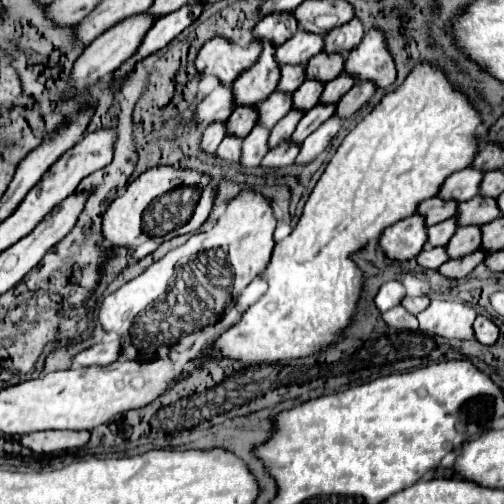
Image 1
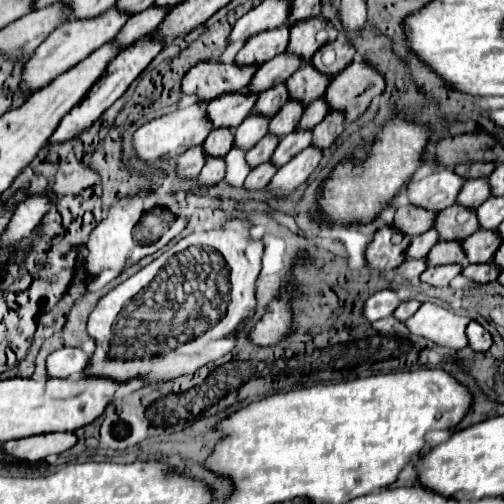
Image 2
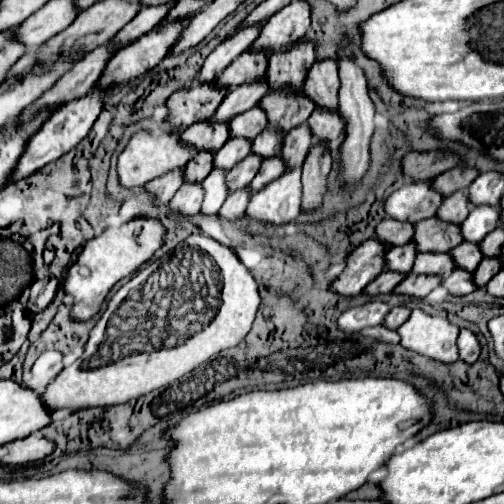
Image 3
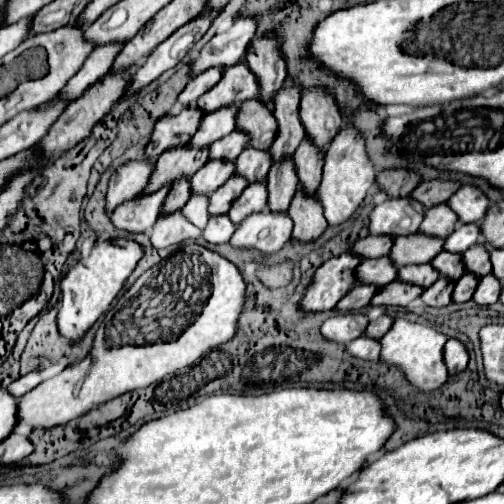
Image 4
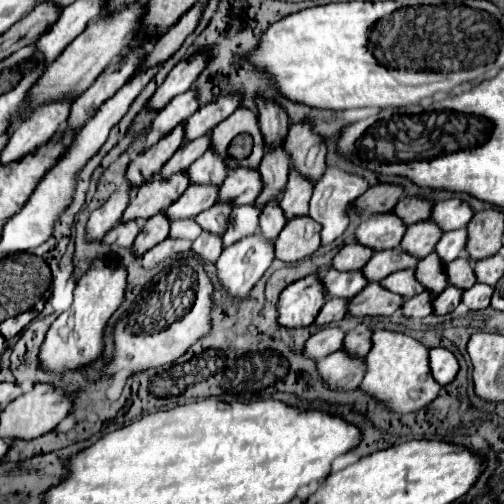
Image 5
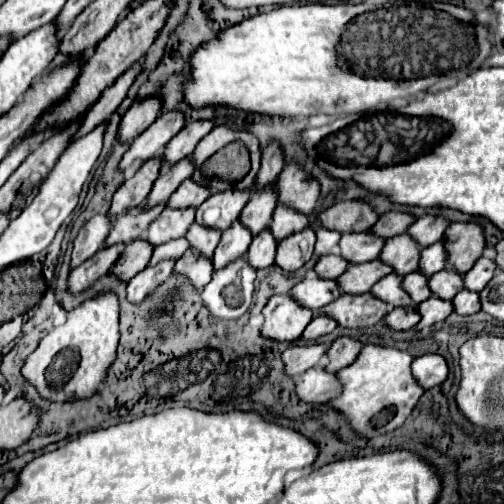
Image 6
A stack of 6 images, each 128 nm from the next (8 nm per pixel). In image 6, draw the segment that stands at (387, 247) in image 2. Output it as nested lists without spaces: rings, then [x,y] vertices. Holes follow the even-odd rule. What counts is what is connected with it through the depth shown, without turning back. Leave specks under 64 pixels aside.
[[[290,294],[272,296],[262,314],[266,318],[262,326],[264,336],[282,342],[298,340],[308,322],[314,318],[314,312],[308,308],[300,308],[300,304],[296,304],[296,300]]]

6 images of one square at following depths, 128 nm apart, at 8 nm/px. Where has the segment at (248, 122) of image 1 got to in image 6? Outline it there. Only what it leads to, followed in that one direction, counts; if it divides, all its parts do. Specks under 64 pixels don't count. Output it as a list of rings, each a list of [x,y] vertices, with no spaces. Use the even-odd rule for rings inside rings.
[[[140,238],[132,240],[124,246],[120,258],[110,270],[128,282],[132,276],[136,276],[136,272],[140,272],[140,268],[144,268],[150,262],[152,252],[154,252],[154,246],[148,240],[140,240]]]

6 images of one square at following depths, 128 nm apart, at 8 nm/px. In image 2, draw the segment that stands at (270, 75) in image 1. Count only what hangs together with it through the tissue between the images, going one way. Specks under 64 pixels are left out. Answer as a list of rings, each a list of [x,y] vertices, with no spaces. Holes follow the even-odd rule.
[[[228,92],[224,96],[214,98],[208,104],[208,116],[212,116],[214,128],[226,126],[226,128],[236,128],[244,116],[248,116],[258,100],[258,94],[250,92]]]

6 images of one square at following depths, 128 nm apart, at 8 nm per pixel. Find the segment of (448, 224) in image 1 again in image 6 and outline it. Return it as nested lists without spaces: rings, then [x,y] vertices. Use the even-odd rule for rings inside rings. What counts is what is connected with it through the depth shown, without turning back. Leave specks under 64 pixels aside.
[[[306,278],[300,284],[296,284],[290,294],[294,296],[294,300],[298,300],[302,306],[310,308],[310,310],[318,310],[330,302],[334,302],[336,298],[340,298],[344,292],[338,284],[338,280],[324,280],[324,278]]]

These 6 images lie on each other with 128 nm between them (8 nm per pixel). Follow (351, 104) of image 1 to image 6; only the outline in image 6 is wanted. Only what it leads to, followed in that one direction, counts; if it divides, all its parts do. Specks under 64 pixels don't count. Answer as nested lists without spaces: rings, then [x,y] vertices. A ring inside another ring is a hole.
[[[306,226],[302,232],[290,234],[288,238],[278,242],[276,264],[286,272],[302,268],[312,258],[314,244],[316,244],[316,234],[310,226]]]

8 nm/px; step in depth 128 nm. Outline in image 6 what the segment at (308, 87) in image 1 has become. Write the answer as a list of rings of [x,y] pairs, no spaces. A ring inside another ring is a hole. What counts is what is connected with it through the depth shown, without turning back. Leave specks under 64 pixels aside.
[[[224,190],[220,194],[212,194],[196,212],[196,220],[210,228],[226,230],[236,216],[240,216],[244,204],[248,204],[252,190]]]

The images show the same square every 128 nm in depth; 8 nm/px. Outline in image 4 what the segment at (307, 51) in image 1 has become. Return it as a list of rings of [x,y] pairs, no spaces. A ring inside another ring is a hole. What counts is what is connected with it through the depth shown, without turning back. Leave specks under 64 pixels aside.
[[[234,104],[208,112],[208,116],[202,118],[198,132],[192,136],[190,146],[206,148],[212,142],[216,142],[220,136],[226,136],[228,132],[232,132],[232,128],[236,128],[236,114],[238,114],[238,106]]]

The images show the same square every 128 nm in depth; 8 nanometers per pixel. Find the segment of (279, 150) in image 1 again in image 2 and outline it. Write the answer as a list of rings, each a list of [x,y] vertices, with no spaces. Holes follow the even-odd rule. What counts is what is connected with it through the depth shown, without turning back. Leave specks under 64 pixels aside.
[[[264,162],[264,164],[260,164],[258,168],[254,168],[248,174],[248,180],[244,182],[244,188],[248,188],[248,190],[260,190],[260,188],[264,188],[272,180],[272,176],[276,172],[278,172],[278,166],[276,164]]]

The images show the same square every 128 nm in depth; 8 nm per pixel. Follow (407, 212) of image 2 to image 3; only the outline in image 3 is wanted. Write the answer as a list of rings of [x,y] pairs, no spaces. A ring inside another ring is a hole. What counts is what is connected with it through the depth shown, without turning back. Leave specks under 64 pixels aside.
[[[384,218],[376,226],[376,236],[380,240],[386,240],[392,246],[408,244],[414,238],[414,224],[400,222],[400,220],[392,220],[392,218]]]

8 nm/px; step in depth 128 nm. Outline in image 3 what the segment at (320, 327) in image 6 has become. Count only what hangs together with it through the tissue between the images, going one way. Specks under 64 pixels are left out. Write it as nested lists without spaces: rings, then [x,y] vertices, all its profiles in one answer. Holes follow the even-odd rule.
[[[386,270],[386,272],[382,272],[382,276],[378,276],[376,280],[372,280],[372,282],[366,286],[366,292],[368,292],[368,294],[388,294],[388,292],[392,292],[404,278],[406,278],[404,272]]]

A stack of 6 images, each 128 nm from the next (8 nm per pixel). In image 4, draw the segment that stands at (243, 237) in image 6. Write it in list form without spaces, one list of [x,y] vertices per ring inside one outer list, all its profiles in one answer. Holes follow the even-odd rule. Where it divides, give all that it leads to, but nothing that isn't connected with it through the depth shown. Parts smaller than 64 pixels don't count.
[[[258,180],[246,186],[246,190],[240,194],[240,198],[232,204],[230,208],[230,216],[234,224],[240,224],[240,220],[244,220],[244,216],[248,216],[248,212],[256,212],[260,208],[264,208],[268,200],[268,190],[266,190],[266,180]]]

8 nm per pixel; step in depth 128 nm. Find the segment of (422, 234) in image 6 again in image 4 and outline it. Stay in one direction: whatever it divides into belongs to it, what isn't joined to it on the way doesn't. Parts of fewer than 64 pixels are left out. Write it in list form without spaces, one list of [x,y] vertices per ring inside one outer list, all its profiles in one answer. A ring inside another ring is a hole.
[[[464,184],[450,200],[450,208],[460,216],[462,224],[468,222],[480,222],[486,216],[486,210],[490,206],[488,196],[480,190],[476,184]]]

